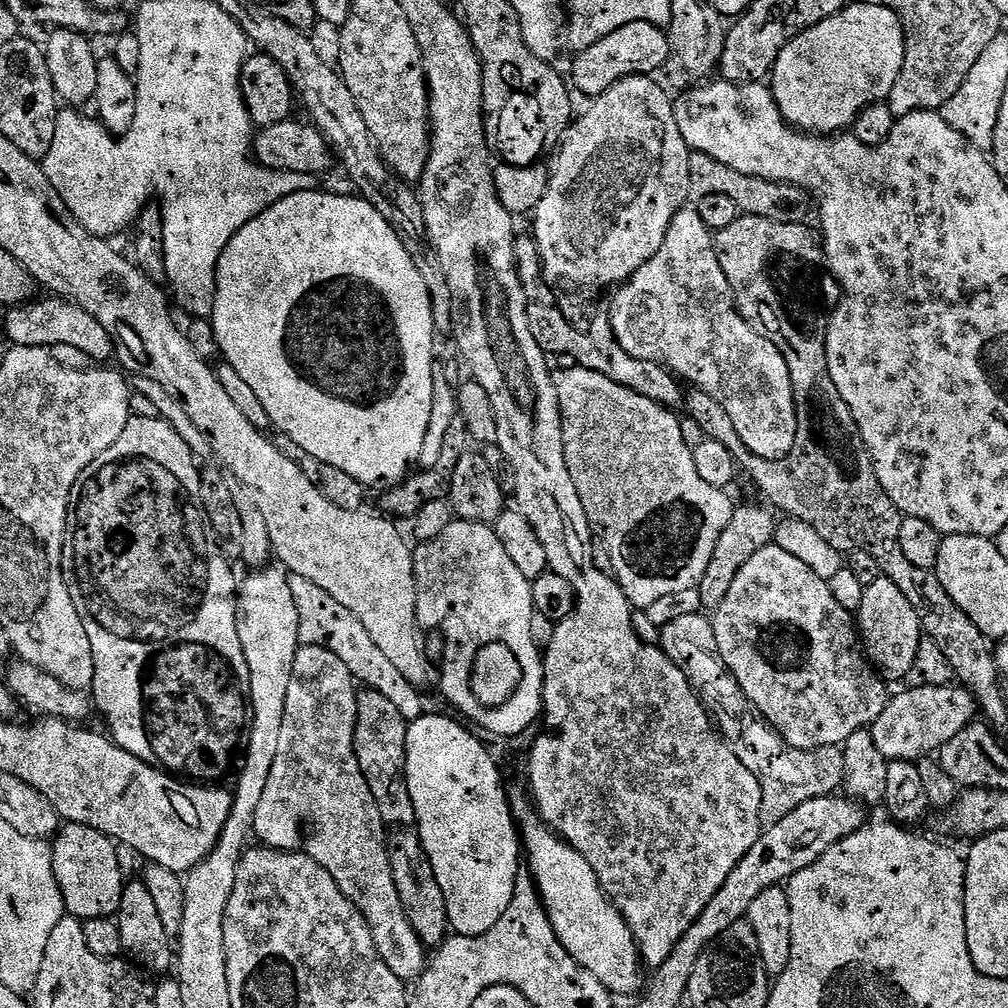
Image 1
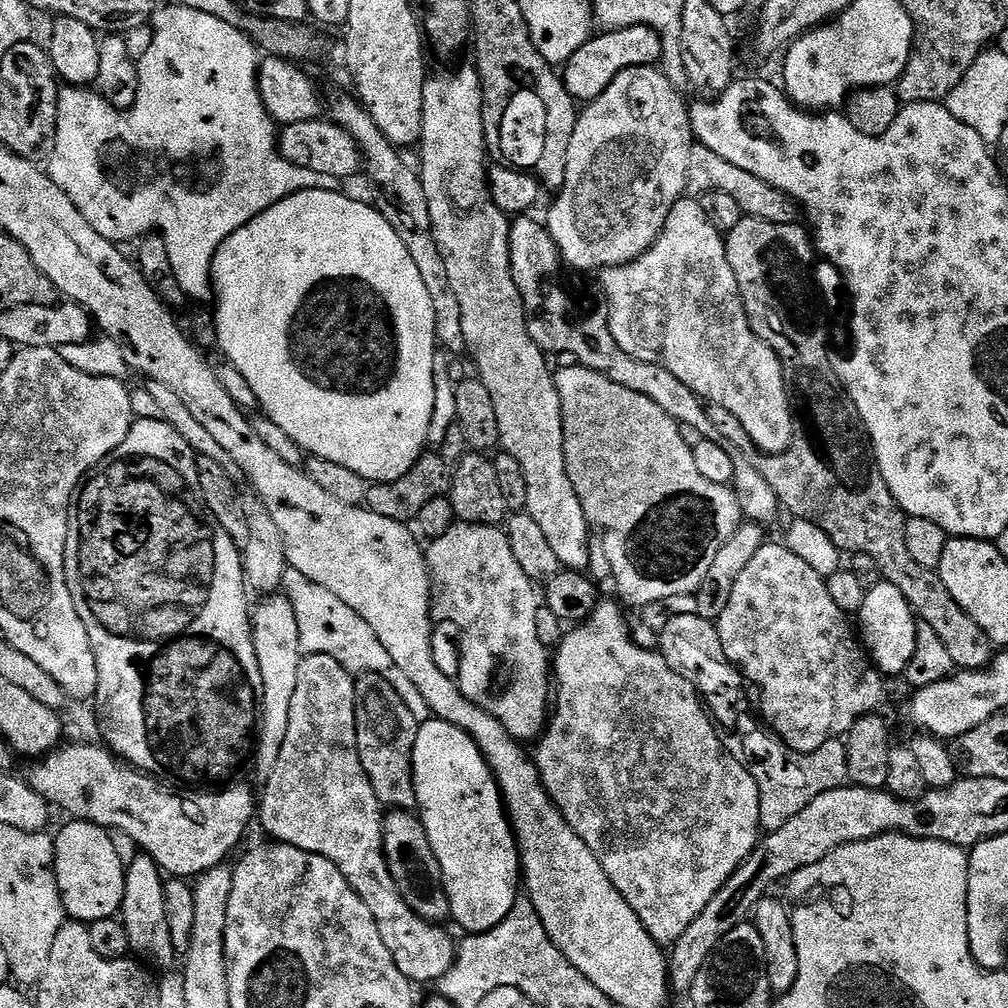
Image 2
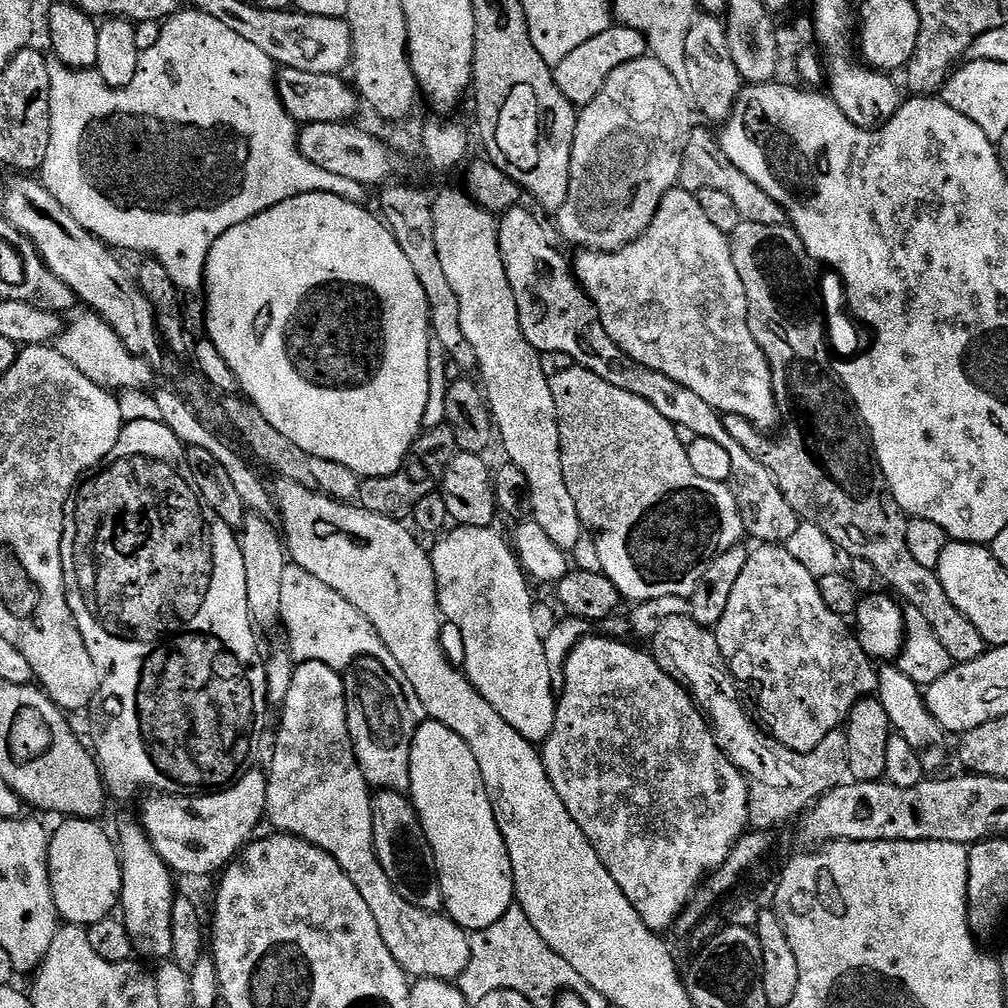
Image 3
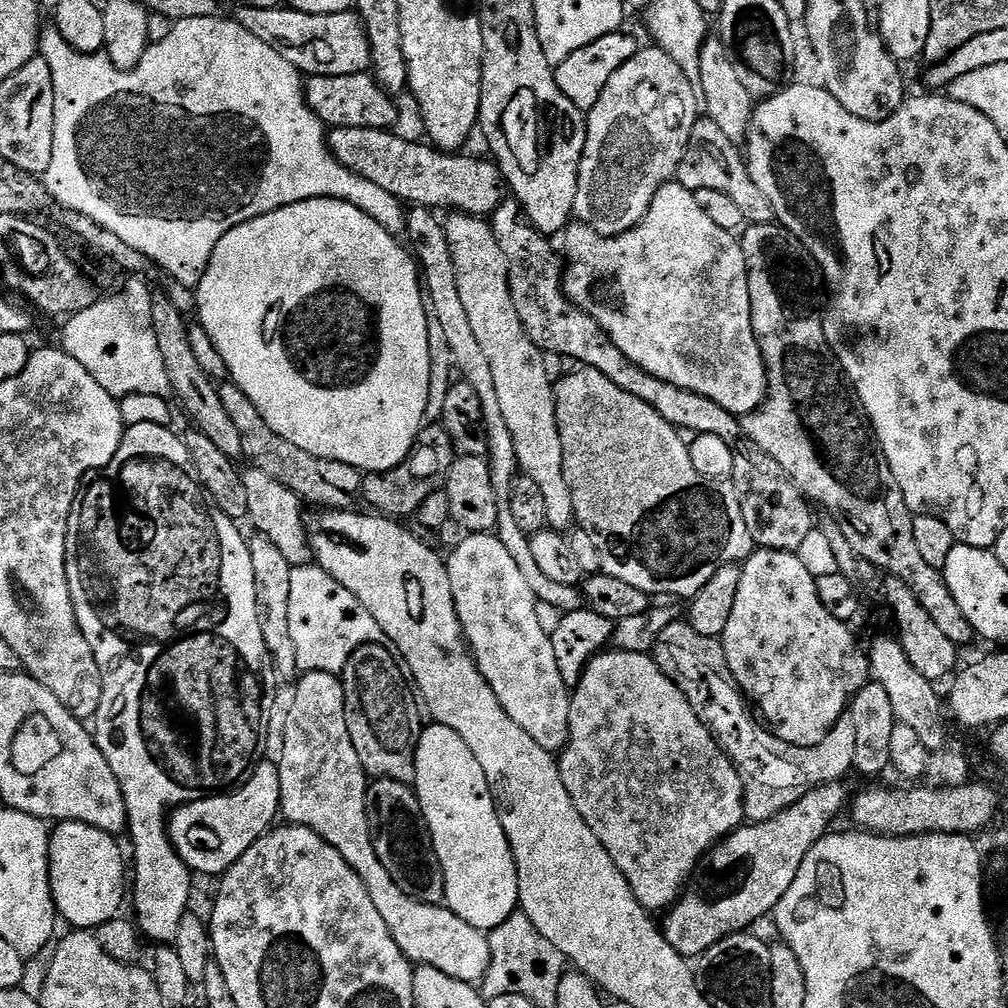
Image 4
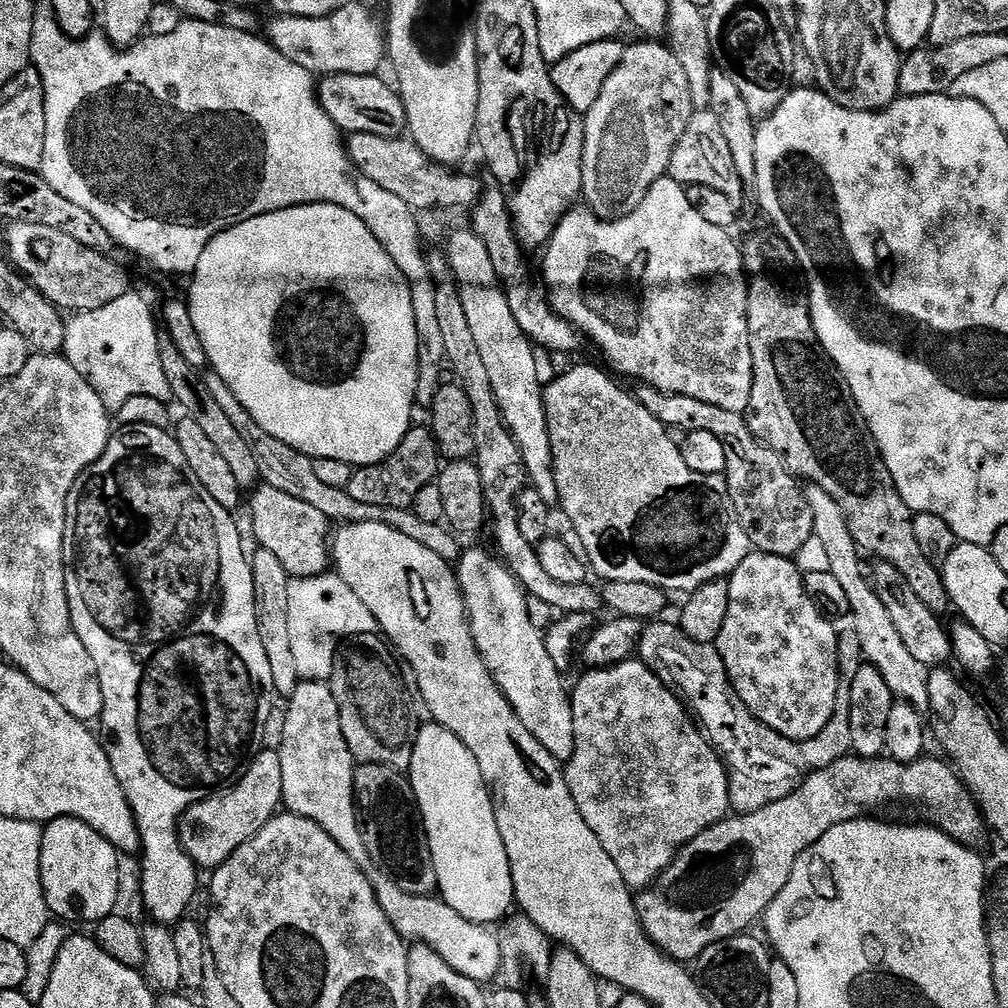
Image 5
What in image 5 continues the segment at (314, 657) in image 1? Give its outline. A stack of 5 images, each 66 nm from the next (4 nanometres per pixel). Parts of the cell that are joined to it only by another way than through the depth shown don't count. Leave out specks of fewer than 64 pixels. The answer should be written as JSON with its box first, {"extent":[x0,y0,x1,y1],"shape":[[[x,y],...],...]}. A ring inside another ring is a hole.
{"extent":[278,680,504,986],"shape":[[[319,680],[301,682],[289,704],[292,705],[284,716],[284,737],[278,745],[282,758],[283,807],[291,815],[318,822],[318,826],[322,826],[322,830],[326,830],[326,834],[354,858],[357,866],[367,870],[368,881],[374,886],[382,910],[386,910],[386,918],[390,918],[390,926],[398,930],[405,942],[419,942],[436,949],[454,971],[476,984],[484,986],[487,980],[495,981],[504,959],[499,935],[489,925],[462,918],[458,910],[435,895],[406,894],[406,890],[399,888],[381,868],[373,866],[356,806],[354,778],[358,765],[350,754],[350,746],[346,746],[338,702],[334,702],[331,687]]]}

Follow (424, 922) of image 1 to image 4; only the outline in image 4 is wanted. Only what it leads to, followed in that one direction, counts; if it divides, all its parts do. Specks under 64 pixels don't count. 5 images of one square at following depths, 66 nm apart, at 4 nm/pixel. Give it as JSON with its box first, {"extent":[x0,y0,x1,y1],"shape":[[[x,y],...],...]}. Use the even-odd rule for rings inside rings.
{"extent":[366,778,444,905],"shape":[[[390,778],[373,779],[366,794],[366,814],[378,862],[386,866],[398,890],[423,904],[443,905],[444,875],[432,851],[432,835],[428,833],[424,811],[415,791],[409,785]]]}

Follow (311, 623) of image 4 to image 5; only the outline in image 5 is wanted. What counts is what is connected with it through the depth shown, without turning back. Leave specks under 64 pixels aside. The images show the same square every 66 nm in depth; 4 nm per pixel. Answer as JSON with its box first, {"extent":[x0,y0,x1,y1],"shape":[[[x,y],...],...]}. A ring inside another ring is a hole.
{"extent":[288,574,379,681],"shape":[[[335,574],[289,579],[288,585],[290,586],[290,643],[301,681],[331,681],[336,654],[342,645],[353,636],[379,633],[378,618],[374,618],[374,614],[366,610],[366,602],[362,602],[362,598],[358,598],[358,594],[354,594],[354,590],[350,590],[350,586],[346,586],[346,582]]]}

